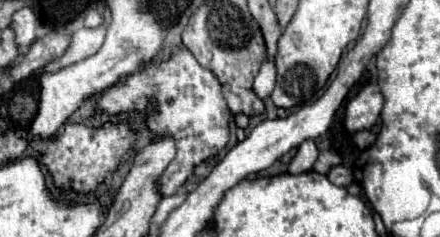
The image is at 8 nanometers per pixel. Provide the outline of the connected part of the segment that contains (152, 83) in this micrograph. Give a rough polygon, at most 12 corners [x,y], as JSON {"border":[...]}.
{"border":[[187,48],[105,90],[95,110],[145,114],[177,156],[177,194],[229,142],[221,82]]}

